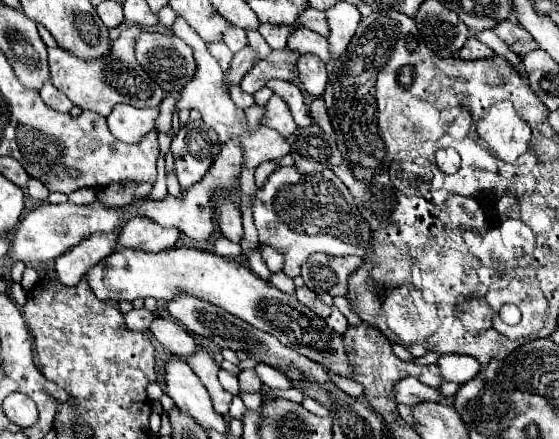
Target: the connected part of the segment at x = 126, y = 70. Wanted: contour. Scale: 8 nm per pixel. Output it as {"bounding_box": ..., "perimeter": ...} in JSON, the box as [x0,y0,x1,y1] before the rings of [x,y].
{"bounding_box":[48,23,164,117],"perimeter":[[[124,23],[124,29],[120,37],[112,43],[112,49],[108,55],[98,59],[80,59],[60,47],[48,49],[48,63],[50,63],[50,81],[54,87],[58,87],[74,105],[80,109],[94,111],[102,117],[108,117],[112,107],[116,103],[128,103],[132,107],[158,107],[164,99],[164,91],[150,79],[148,73],[142,71],[142,67],[136,63],[134,55],[134,43],[136,35],[142,31],[158,31],[158,27],[140,27],[134,23]]]}

